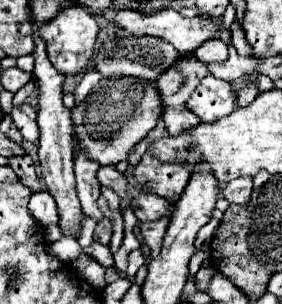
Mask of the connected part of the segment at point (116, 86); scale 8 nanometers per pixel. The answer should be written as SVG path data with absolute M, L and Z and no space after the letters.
M102 78L84 104L74 106L72 122L74 134L78 134L78 144L90 158L104 166L126 160L132 148L156 126L160 114L160 98L156 86L150 80Z

